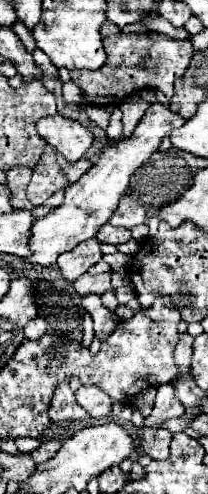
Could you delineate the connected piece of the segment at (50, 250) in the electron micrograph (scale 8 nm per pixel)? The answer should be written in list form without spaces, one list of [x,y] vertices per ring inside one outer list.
[[[154,102],[146,110],[146,114],[140,120],[140,126],[134,130],[134,134],[130,138],[118,140],[106,152],[102,152],[98,162],[78,182],[74,182],[66,188],[64,204],[58,206],[48,216],[34,222],[32,236],[30,236],[30,250],[34,254],[28,260],[34,264],[50,266],[56,262],[58,254],[72,250],[76,244],[80,244],[88,238],[94,238],[98,228],[104,226],[110,220],[110,216],[114,214],[120,198],[128,190],[130,176],[136,172],[136,168],[140,168],[152,156],[152,152],[158,150],[162,138],[168,136],[172,128],[182,126],[182,122],[184,122],[184,118],[180,118],[180,114],[172,112],[168,106],[164,106],[160,102]]]

